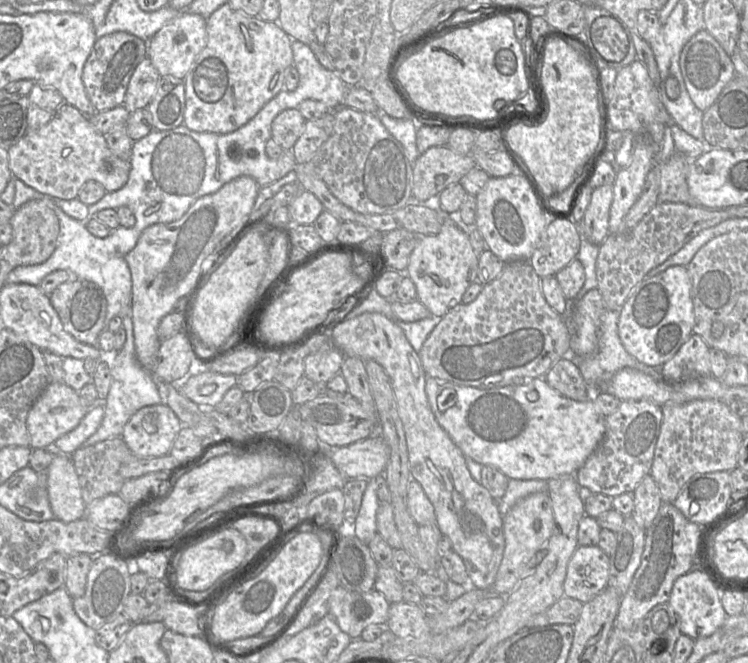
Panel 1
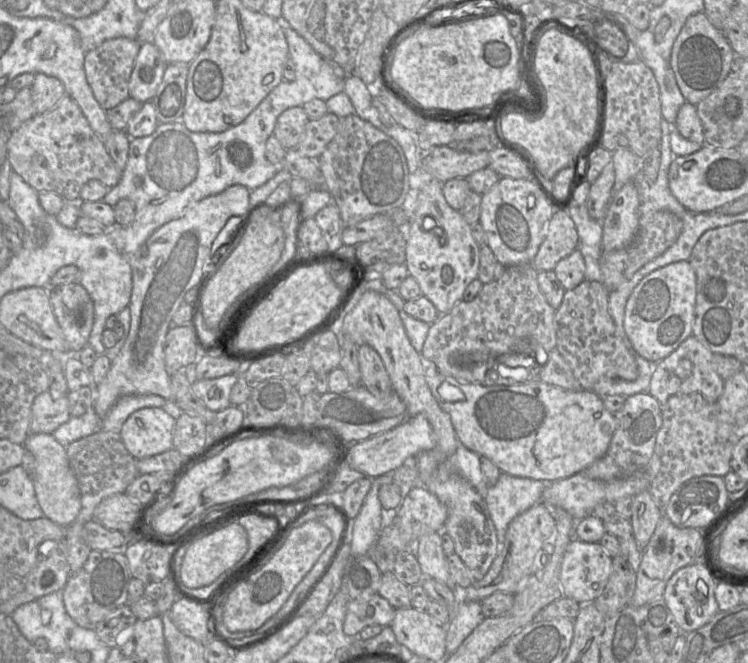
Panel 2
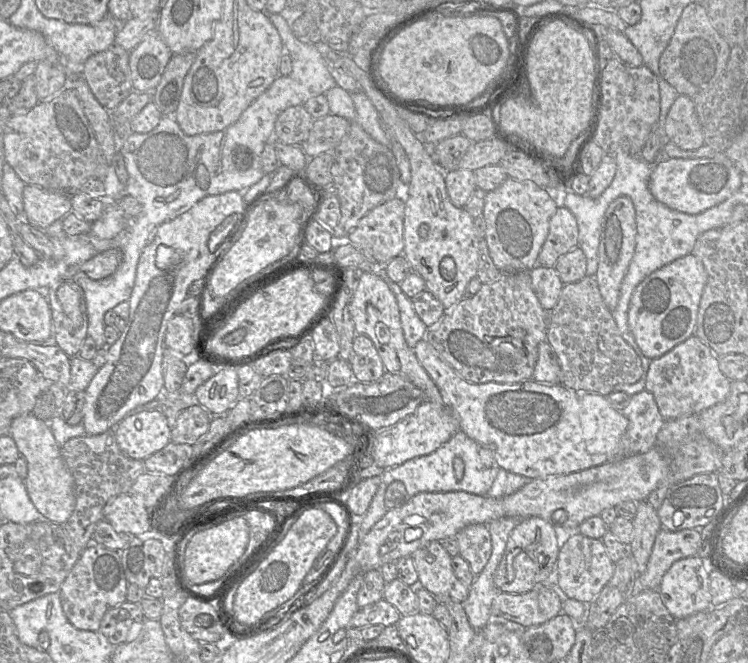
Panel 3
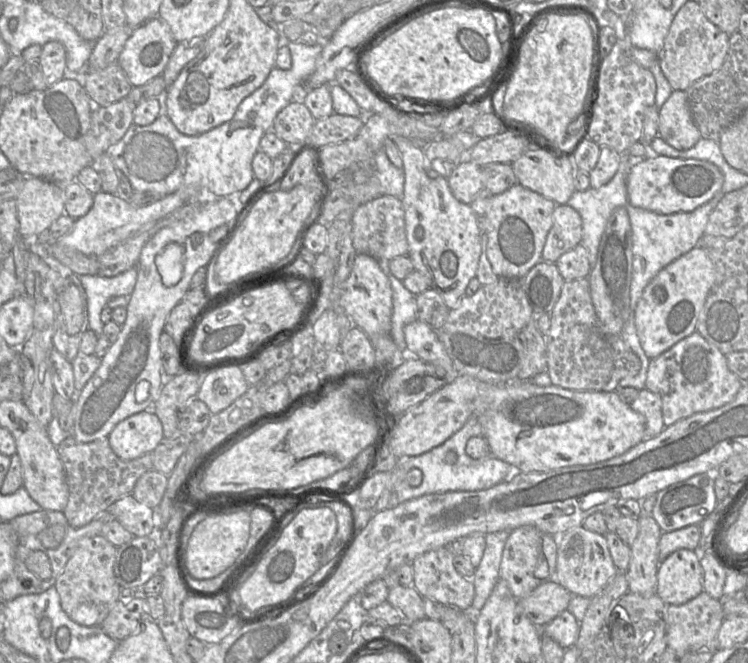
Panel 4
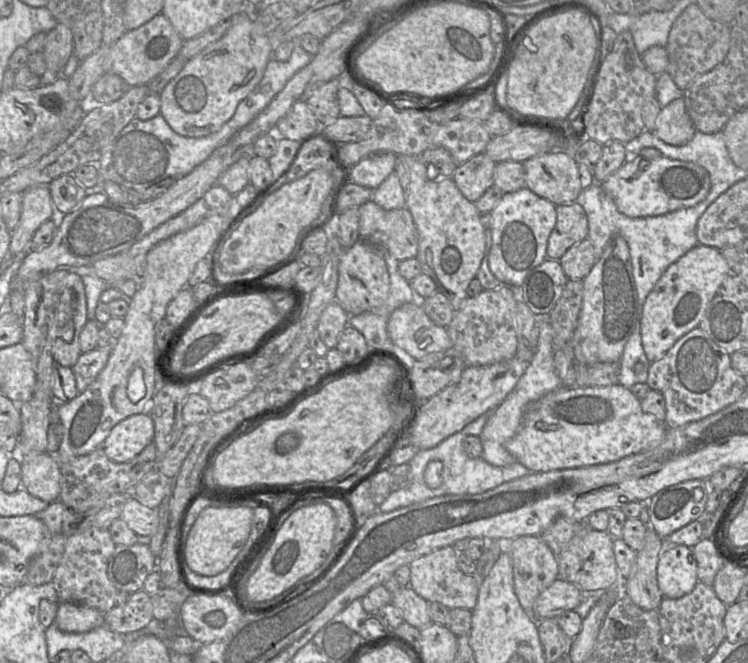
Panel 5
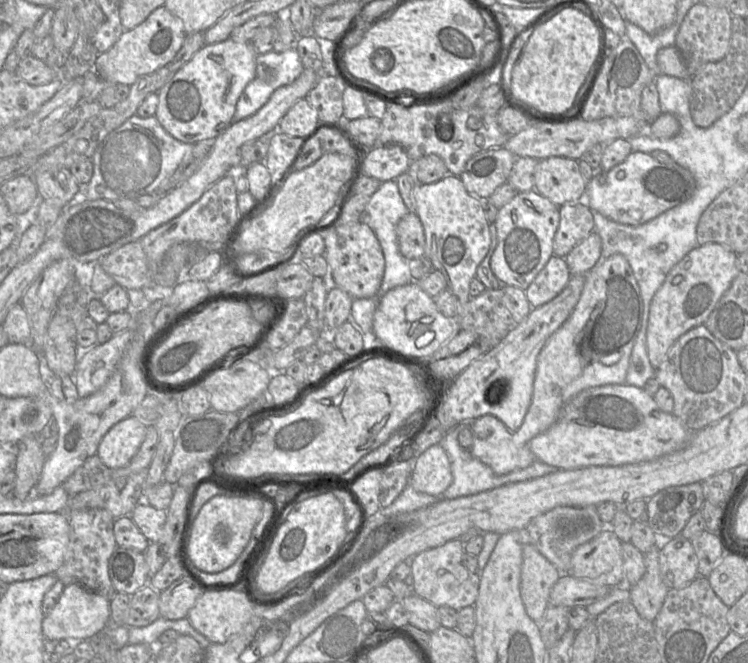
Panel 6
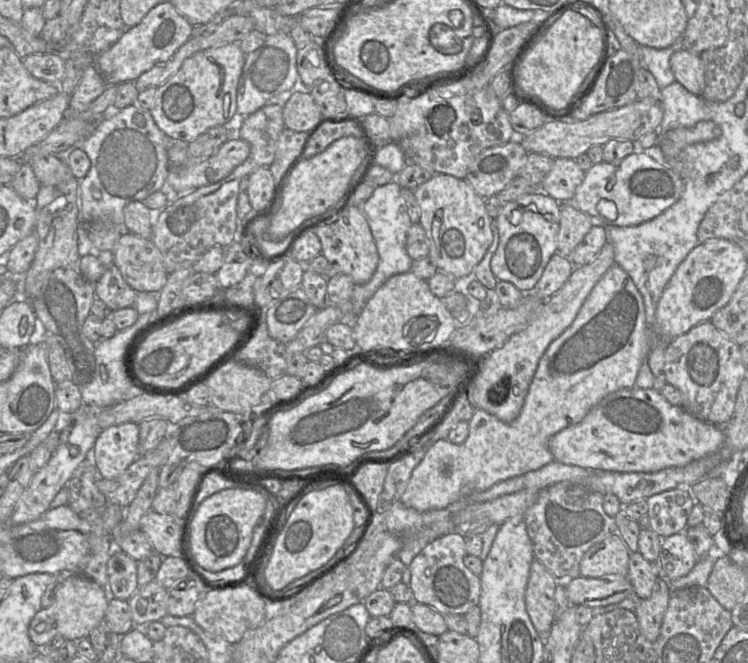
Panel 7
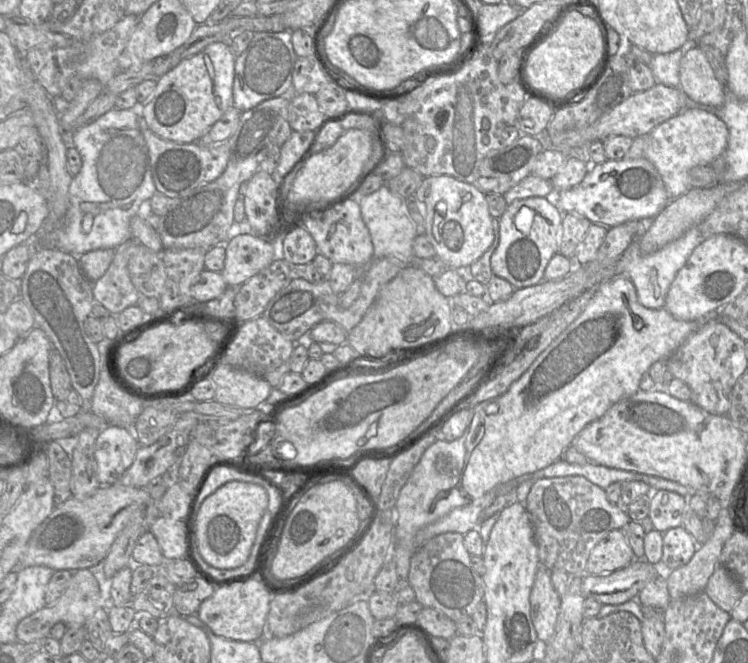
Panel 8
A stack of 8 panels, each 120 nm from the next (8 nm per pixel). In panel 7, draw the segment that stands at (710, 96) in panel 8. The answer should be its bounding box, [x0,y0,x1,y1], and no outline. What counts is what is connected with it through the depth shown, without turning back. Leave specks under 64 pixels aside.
[670,49,705,96]

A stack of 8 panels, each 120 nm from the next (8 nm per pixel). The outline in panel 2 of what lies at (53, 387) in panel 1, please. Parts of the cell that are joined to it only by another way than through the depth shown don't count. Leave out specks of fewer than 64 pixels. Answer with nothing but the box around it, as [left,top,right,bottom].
[30,390,70,434]

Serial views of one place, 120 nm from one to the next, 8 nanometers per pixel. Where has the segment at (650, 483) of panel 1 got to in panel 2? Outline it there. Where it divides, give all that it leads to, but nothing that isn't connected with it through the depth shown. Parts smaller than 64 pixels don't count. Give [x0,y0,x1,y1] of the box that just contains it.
[630,490,663,549]

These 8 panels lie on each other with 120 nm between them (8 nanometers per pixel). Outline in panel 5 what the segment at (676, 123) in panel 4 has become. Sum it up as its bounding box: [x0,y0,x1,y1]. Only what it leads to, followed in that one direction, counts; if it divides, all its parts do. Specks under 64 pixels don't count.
[653,98,694,146]

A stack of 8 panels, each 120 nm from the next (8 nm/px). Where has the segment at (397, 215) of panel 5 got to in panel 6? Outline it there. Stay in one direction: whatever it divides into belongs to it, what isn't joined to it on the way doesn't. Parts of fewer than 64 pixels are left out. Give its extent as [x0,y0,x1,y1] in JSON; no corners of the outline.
[397,211,424,260]

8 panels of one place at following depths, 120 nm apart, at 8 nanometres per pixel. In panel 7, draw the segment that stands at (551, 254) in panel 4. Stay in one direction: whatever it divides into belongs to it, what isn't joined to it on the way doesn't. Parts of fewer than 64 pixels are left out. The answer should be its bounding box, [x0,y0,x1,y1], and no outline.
[557,203,595,257]

